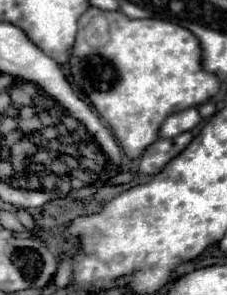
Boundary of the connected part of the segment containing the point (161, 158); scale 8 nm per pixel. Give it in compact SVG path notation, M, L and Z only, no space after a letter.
M192 132L178 134L176 138L162 138L156 140L152 146L146 148L142 160L140 160L140 172L142 174L156 174L160 172L176 154L180 154L188 142L192 140Z

